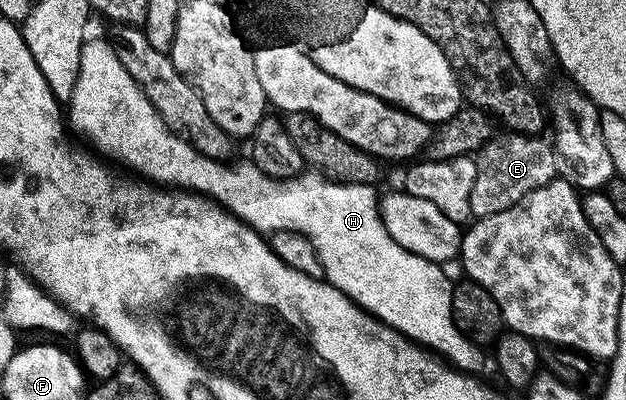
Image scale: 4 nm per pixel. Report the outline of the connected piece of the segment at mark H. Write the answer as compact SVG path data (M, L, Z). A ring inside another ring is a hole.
M90 38L82 49L82 73L78 77L78 88L69 102L69 123L99 150L115 157L133 168L143 171L154 184L173 189L190 189L192 192L211 198L222 204L228 212L246 222L252 229L264 235L277 233L302 233L311 239L315 252L319 254L320 268L328 284L341 290L356 305L362 306L371 316L383 324L402 333L416 345L438 355L460 373L480 379L486 373L494 374L497 366L487 357L482 348L476 347L466 333L455 323L453 315L453 281L446 277L444 266L421 259L401 247L390 235L382 215L381 197L370 185L342 185L328 180L322 174L306 172L298 178L277 181L265 175L252 161L241 165L228 165L215 161L197 151L187 140L171 132L160 113L156 111L139 84L121 63L118 50L108 41Z

